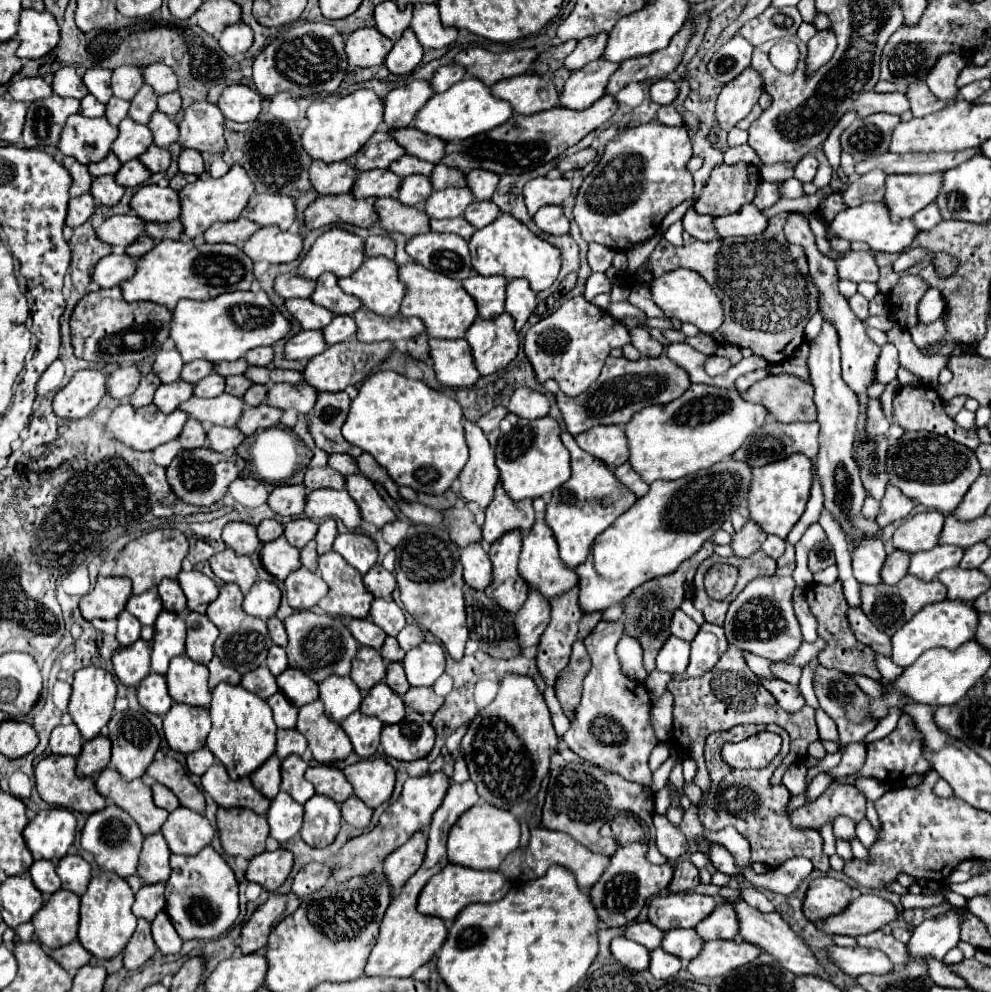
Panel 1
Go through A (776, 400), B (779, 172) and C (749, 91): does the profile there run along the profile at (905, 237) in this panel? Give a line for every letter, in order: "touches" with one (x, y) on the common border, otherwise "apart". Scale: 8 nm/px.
A: apart
B: apart
C: apart

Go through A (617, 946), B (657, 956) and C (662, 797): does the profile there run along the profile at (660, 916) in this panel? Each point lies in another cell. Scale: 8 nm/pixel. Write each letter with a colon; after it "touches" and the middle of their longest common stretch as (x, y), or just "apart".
A: apart
B: apart
C: apart

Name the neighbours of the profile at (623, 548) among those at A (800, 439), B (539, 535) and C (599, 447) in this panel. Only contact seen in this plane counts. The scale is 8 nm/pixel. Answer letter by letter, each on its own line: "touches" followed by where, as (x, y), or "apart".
A: touches (741, 461)
B: touches (576, 576)
C: apart

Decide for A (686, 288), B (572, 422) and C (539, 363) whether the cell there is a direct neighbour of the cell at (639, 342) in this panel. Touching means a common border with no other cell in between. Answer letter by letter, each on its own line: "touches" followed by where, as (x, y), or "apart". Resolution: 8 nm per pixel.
A: apart
B: touches (651, 356)
C: touches (630, 335)

